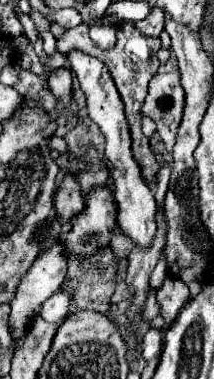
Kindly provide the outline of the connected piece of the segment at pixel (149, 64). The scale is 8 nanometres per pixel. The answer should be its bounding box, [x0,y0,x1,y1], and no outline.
[56,23,160,187]

